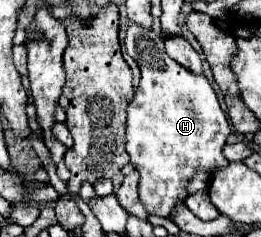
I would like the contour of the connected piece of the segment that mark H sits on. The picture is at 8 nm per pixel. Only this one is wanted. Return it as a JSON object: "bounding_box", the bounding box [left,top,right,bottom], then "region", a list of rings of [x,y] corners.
{"bounding_box":[125,21,231,217],"region":[[[127,21],[127,35],[125,35],[125,49],[137,61],[141,69],[141,83],[135,91],[133,101],[127,109],[127,153],[131,163],[139,171],[139,199],[151,215],[167,217],[175,199],[185,197],[187,179],[195,173],[195,169],[217,171],[227,167],[227,159],[223,157],[221,149],[225,145],[227,135],[231,133],[227,115],[221,111],[217,95],[205,75],[193,75],[175,63],[163,49],[163,39],[145,27],[137,27],[137,23]]]}

